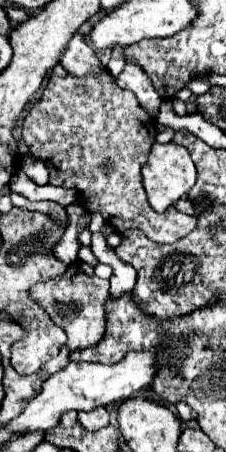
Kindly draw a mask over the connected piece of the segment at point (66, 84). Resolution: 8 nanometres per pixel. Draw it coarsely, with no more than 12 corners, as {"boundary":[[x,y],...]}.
{"boundary":[[57,65],[23,139],[51,185],[119,233],[175,243],[197,217],[149,207],[155,121],[131,91]]}

